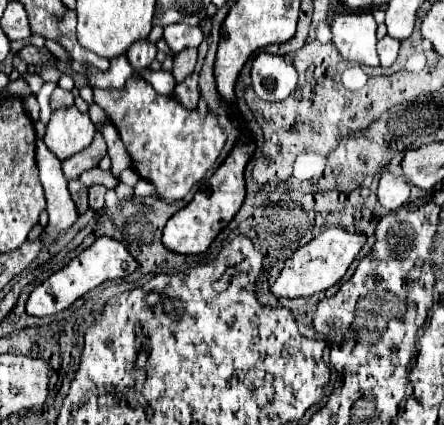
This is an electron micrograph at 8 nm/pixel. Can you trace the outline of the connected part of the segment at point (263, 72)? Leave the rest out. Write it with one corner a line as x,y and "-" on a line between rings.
259,52
251,66
251,80
261,100
283,102
297,88
297,70
283,56

